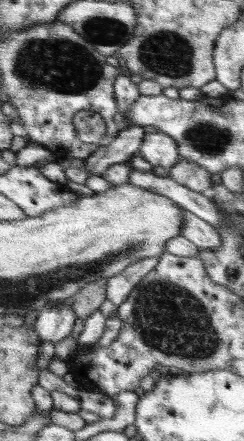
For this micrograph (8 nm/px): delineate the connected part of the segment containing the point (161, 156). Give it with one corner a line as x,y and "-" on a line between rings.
164,132
146,133
136,155
153,166
172,167
180,161
177,143

